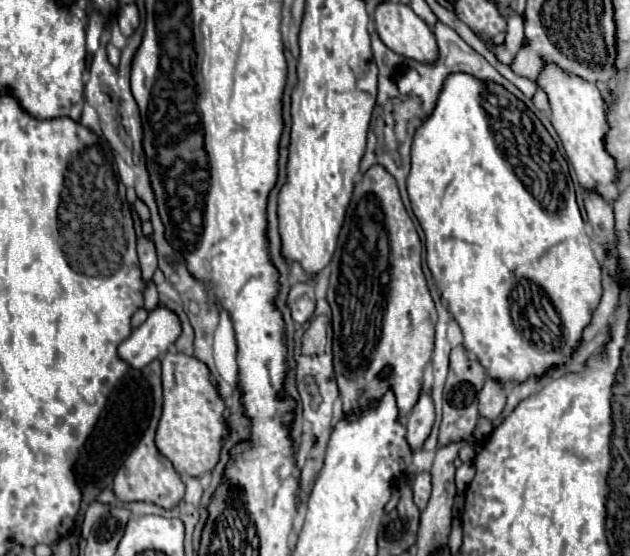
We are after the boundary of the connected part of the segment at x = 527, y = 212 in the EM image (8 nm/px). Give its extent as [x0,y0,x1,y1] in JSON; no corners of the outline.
[408,73,602,385]

